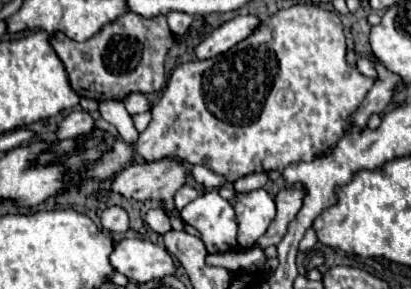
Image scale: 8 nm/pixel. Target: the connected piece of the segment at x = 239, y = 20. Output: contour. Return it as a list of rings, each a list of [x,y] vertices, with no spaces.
[[[237,16],[233,20],[227,20],[195,46],[195,56],[199,60],[215,58],[217,54],[227,52],[237,42],[247,38],[257,26],[259,26],[259,18],[255,16]]]

